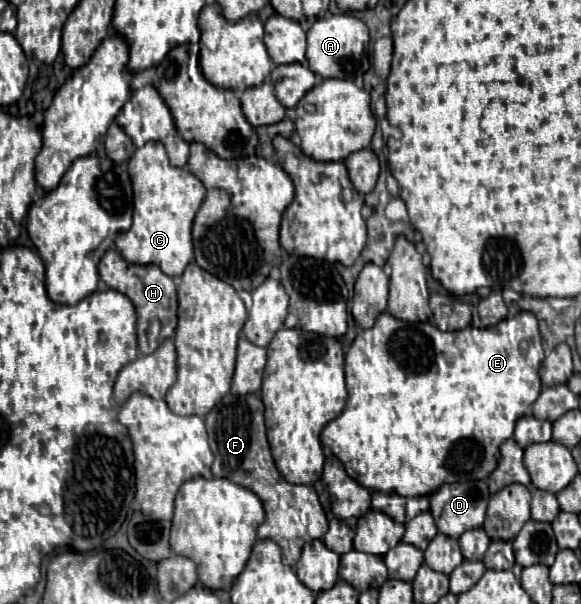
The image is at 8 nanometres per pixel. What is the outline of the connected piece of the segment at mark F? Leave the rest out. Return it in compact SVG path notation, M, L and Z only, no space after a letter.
M229 393L209 411L205 423L209 433L209 445L215 457L215 463L211 467L213 477L231 479L233 483L251 489L263 501L265 521L259 527L257 535L261 539L273 539L275 543L279 543L279 547L283 549L283 563L295 567L295 563L301 557L303 545L313 539L321 539L327 533L329 523L315 489L303 485L291 485L277 471L265 437L261 395Z

